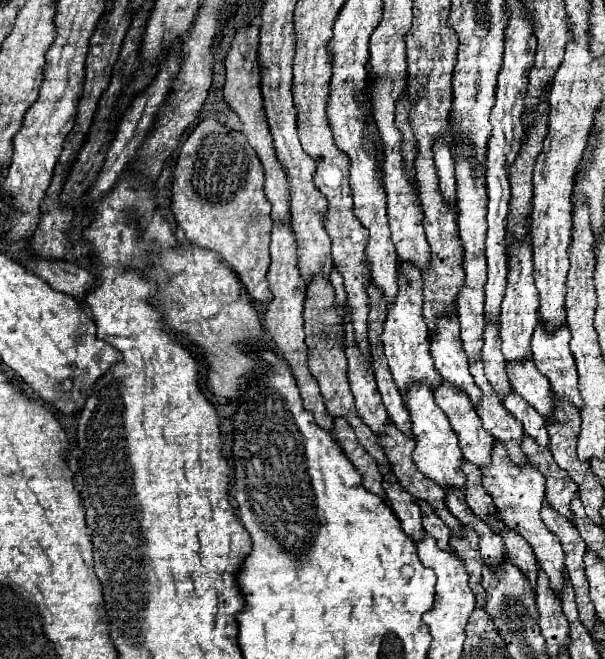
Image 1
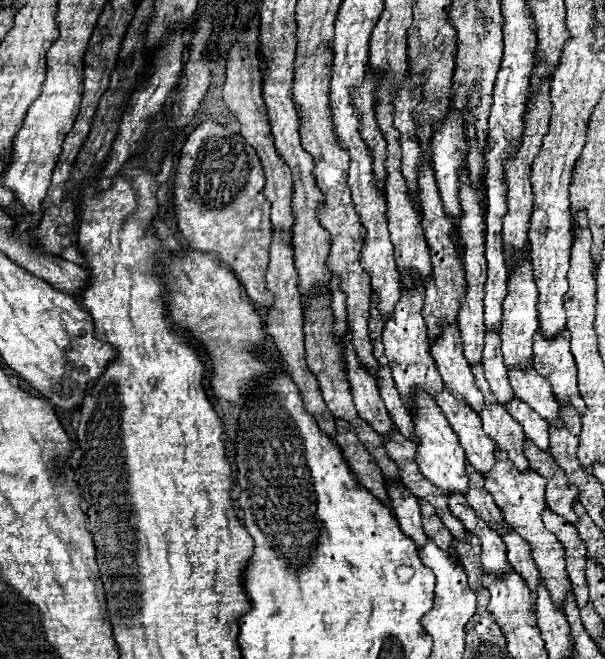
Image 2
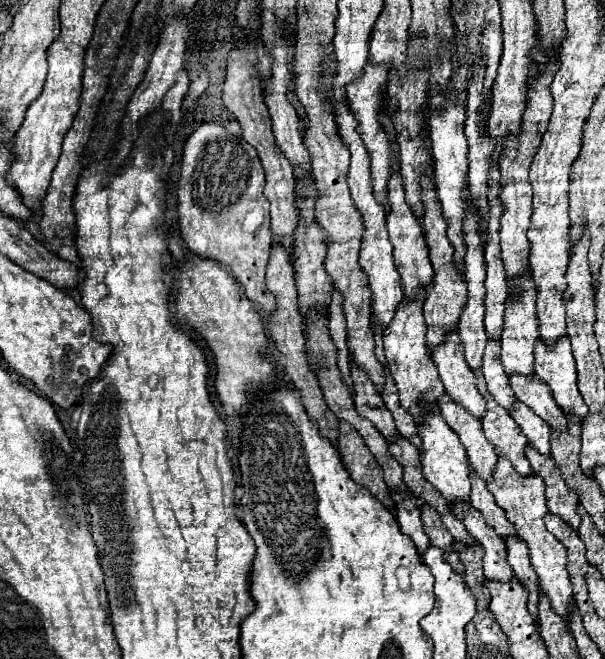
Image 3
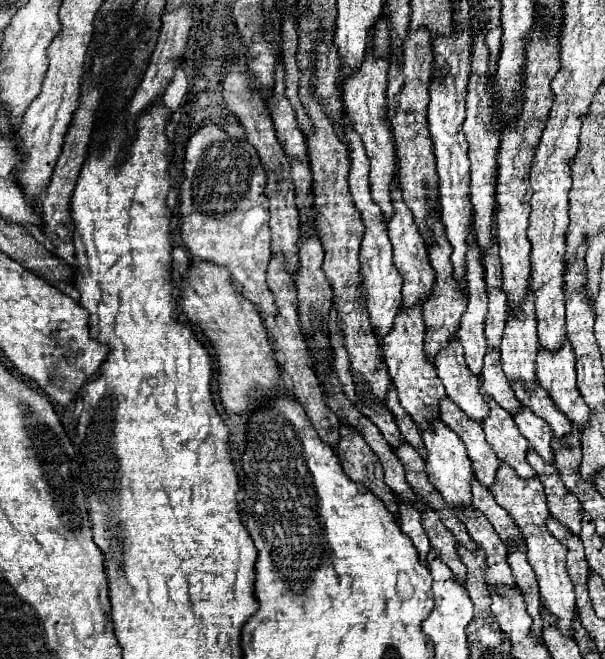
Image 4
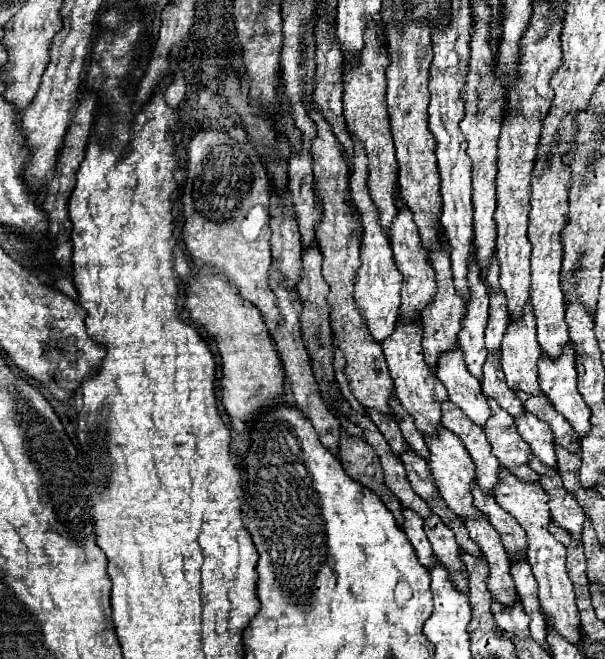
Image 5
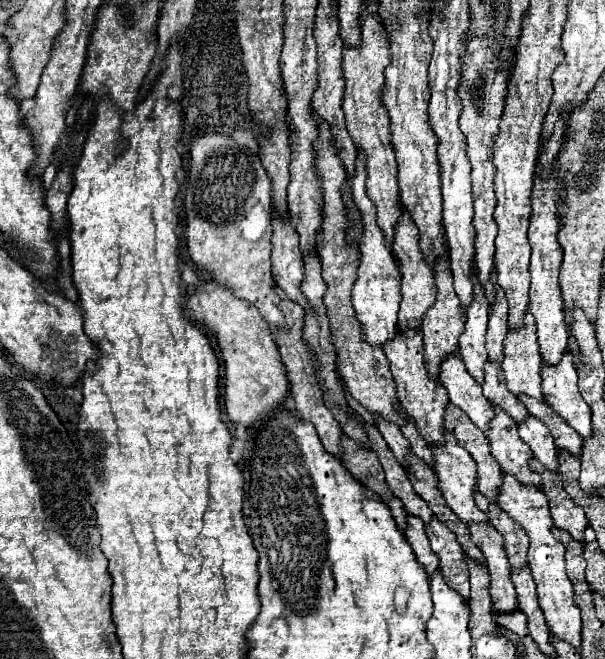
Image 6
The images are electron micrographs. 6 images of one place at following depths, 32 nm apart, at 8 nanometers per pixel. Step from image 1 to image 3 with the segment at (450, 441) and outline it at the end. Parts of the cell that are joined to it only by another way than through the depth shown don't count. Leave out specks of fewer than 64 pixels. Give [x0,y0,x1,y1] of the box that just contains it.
[418,408,470,504]

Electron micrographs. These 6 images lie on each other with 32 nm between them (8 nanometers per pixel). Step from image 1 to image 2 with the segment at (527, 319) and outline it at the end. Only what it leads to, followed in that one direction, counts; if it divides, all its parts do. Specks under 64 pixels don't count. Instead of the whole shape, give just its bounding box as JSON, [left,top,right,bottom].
[500,254,538,370]

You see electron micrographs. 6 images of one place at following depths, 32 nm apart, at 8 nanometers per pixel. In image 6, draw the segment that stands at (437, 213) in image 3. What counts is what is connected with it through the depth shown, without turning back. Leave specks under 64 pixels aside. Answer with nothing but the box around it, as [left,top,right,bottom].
[422,264,464,382]

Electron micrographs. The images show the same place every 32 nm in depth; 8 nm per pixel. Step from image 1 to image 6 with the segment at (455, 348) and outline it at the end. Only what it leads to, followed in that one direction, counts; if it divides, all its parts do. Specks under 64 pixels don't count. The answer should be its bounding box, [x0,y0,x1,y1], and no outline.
[440,354,494,432]

